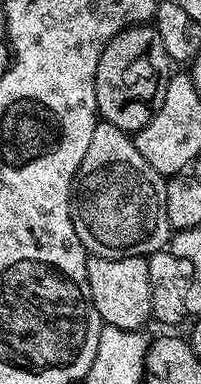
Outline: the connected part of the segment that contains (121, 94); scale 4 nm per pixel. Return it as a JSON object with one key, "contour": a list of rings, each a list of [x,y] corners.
{"contour":[[[141,25],[127,27],[118,33],[102,49],[102,57],[98,57],[98,73],[94,77],[94,93],[96,94],[96,110],[99,118],[118,129],[135,133],[141,131],[158,109],[162,109],[162,101],[166,101],[166,85],[174,74],[174,64],[166,53],[166,45],[162,45],[162,37],[156,32],[155,26]]]}

